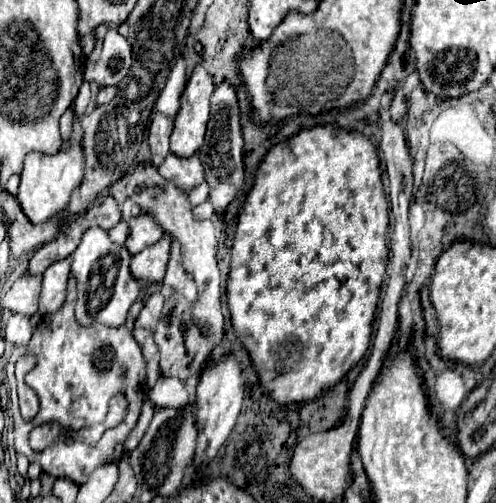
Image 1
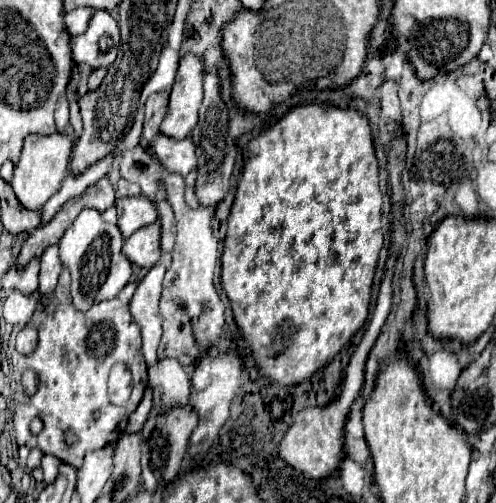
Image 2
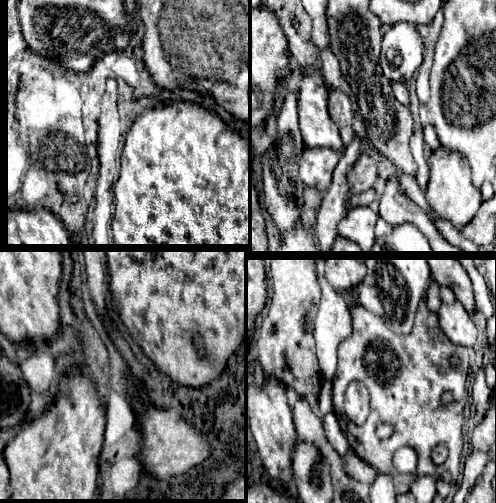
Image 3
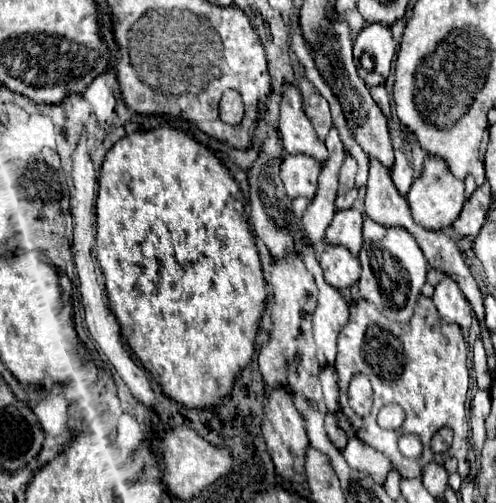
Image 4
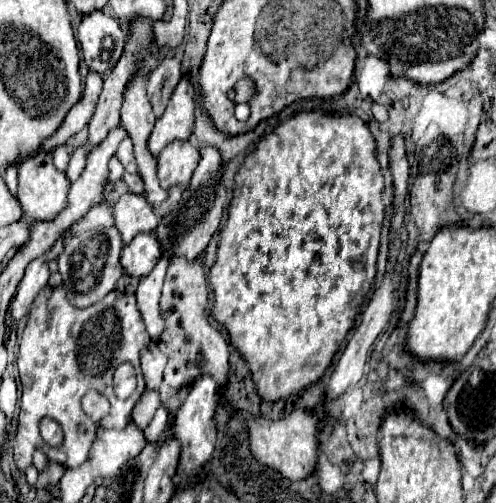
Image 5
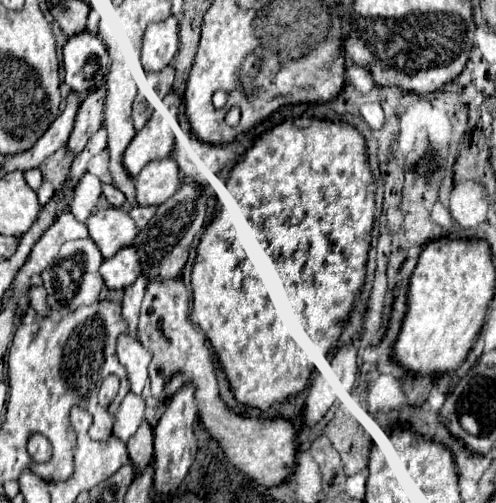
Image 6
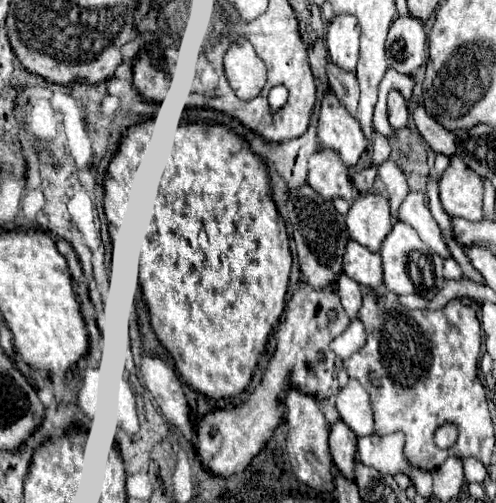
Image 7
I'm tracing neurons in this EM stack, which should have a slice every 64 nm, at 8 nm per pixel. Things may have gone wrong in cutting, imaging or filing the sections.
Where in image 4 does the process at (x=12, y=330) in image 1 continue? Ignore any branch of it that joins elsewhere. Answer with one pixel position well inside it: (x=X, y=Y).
(x=447, y=297)

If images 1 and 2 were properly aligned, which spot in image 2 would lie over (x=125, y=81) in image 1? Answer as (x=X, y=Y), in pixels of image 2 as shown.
(x=116, y=62)

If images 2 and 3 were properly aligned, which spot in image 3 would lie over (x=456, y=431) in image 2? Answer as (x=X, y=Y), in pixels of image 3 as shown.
(x=19, y=425)

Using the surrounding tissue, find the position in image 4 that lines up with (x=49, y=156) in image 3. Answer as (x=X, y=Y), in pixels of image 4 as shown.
(x=27, y=189)

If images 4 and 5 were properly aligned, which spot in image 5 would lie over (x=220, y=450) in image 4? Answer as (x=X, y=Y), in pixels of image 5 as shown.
(x=266, y=432)

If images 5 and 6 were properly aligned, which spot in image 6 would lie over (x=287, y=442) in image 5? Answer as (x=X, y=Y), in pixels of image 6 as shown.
(x=270, y=449)

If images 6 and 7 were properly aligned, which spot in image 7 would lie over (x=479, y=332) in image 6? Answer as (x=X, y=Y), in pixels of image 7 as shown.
(x=2, y=322)

